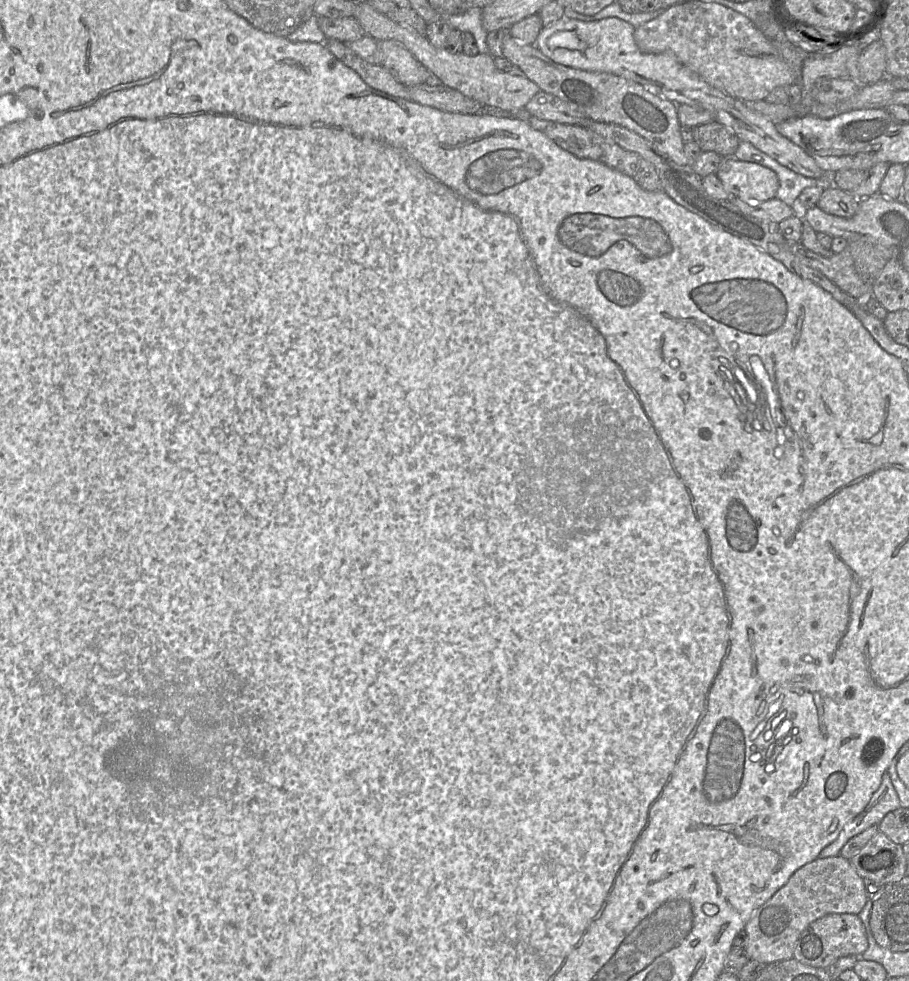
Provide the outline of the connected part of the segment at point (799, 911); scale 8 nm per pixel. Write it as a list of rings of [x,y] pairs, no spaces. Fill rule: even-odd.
[[[840,855],[817,858],[798,869],[783,887],[752,914],[744,928],[746,932],[744,950],[751,960],[765,964],[790,960],[794,956],[800,935],[813,921],[828,914],[858,915],[867,901],[864,880],[857,874],[849,860]]]

